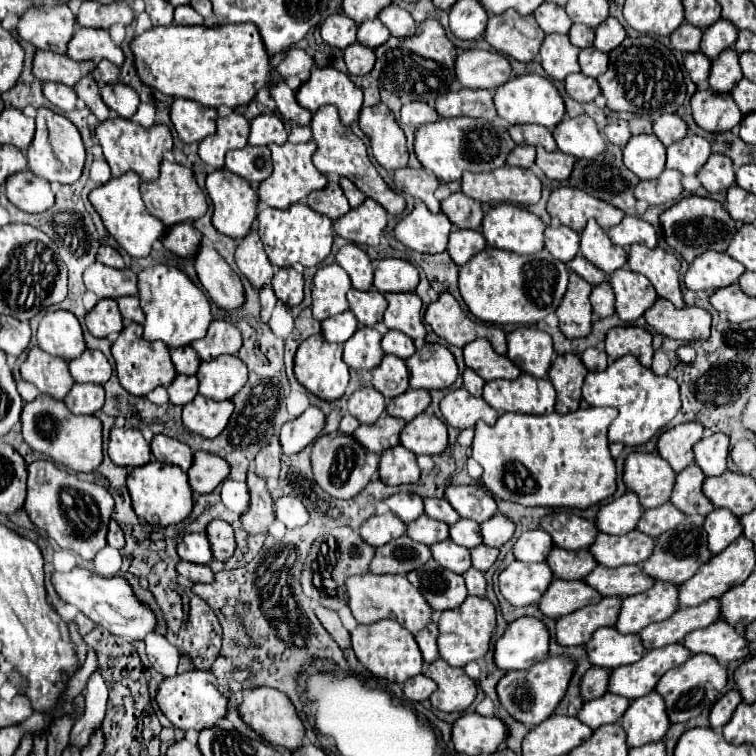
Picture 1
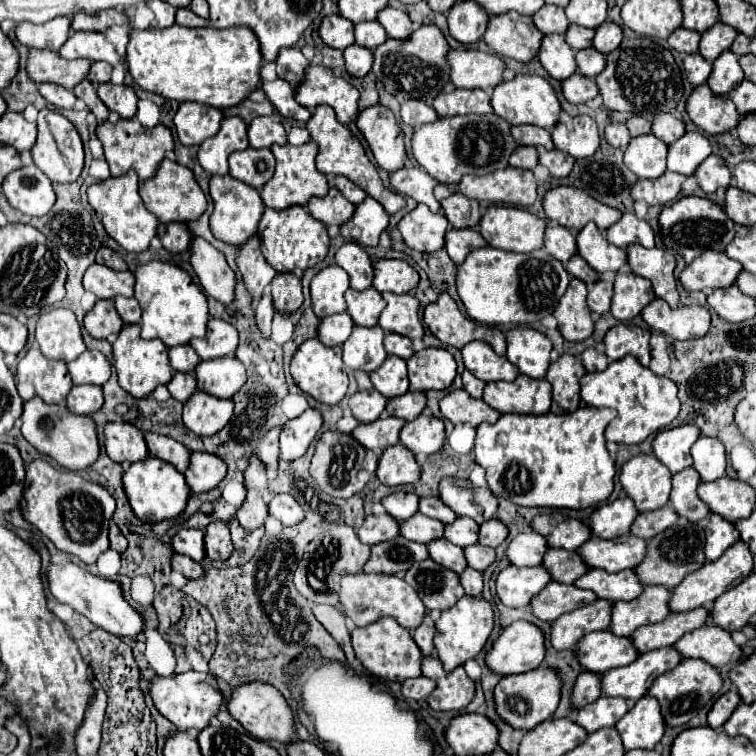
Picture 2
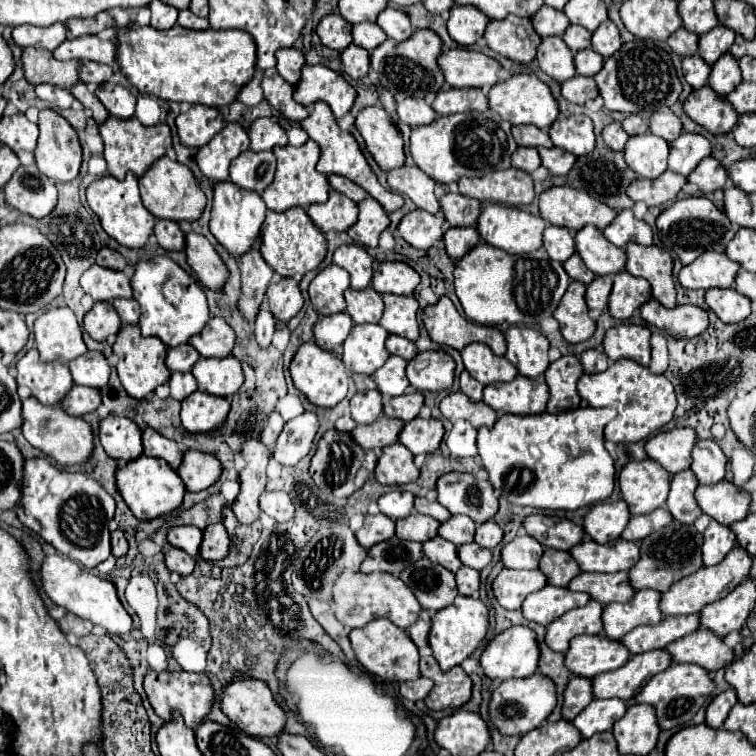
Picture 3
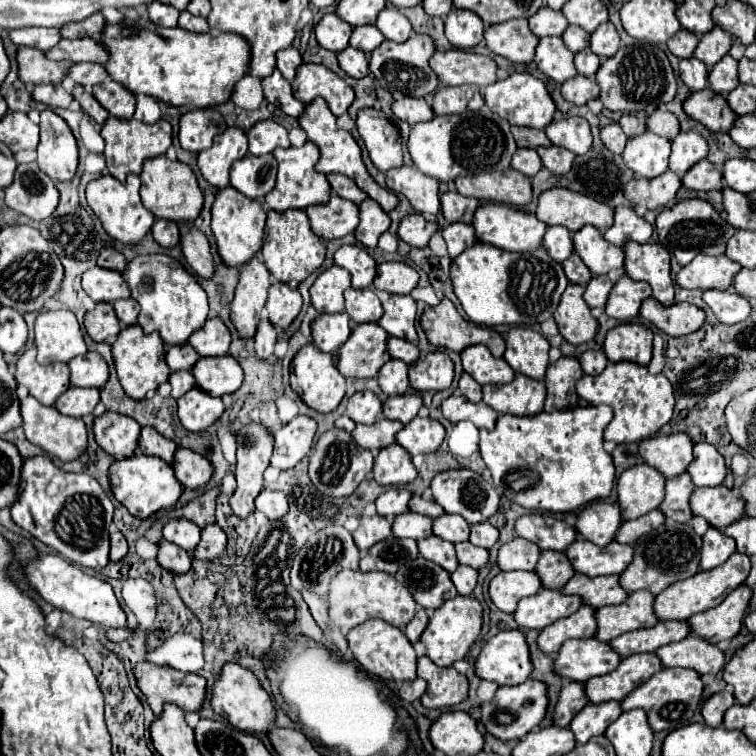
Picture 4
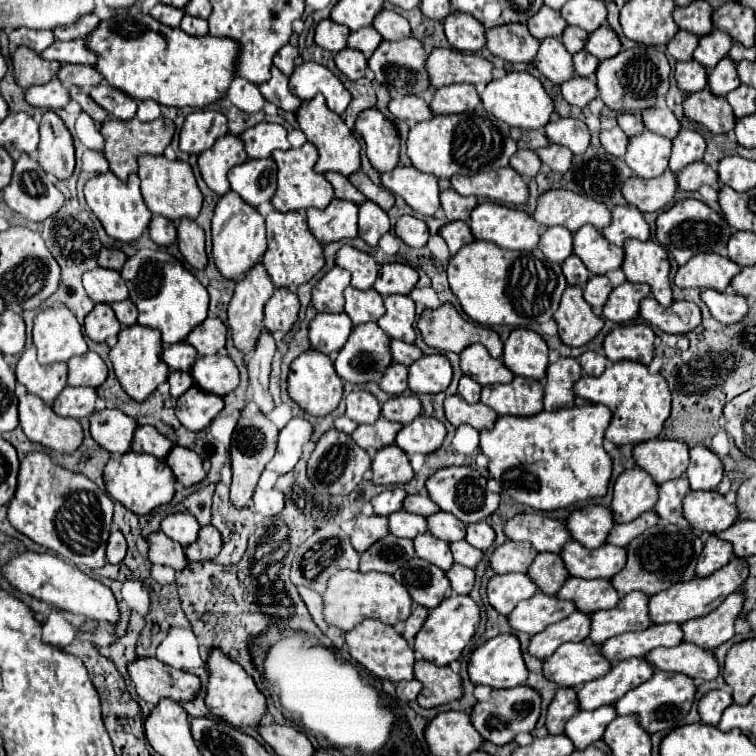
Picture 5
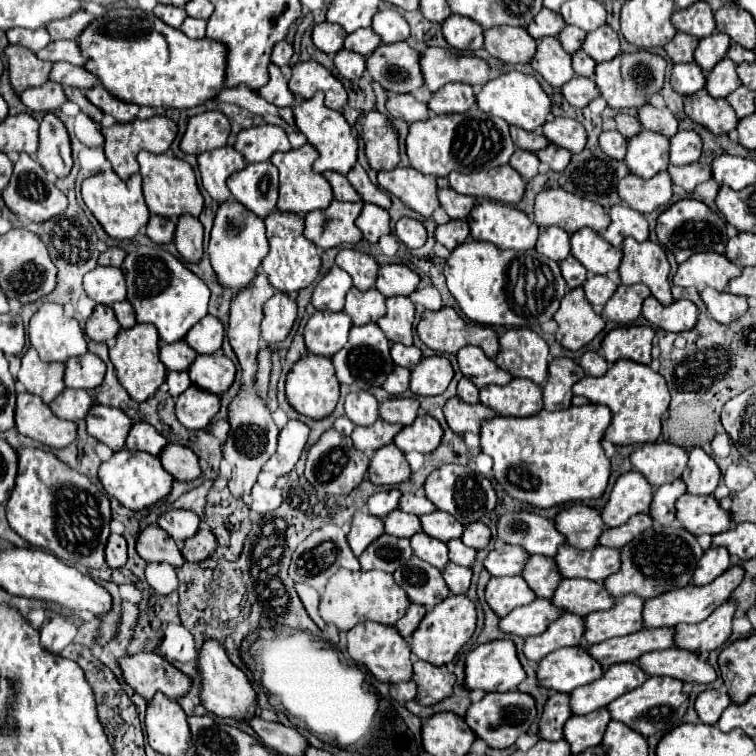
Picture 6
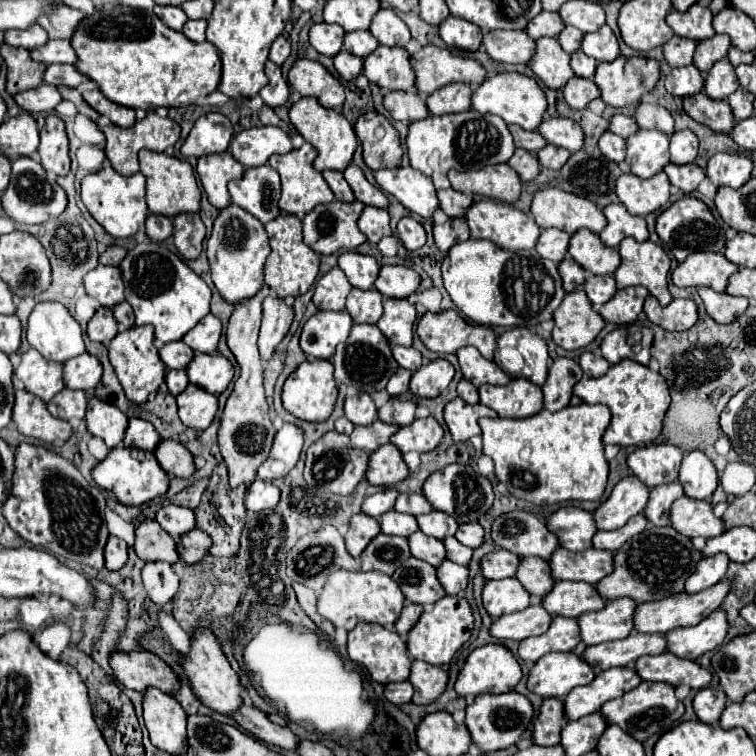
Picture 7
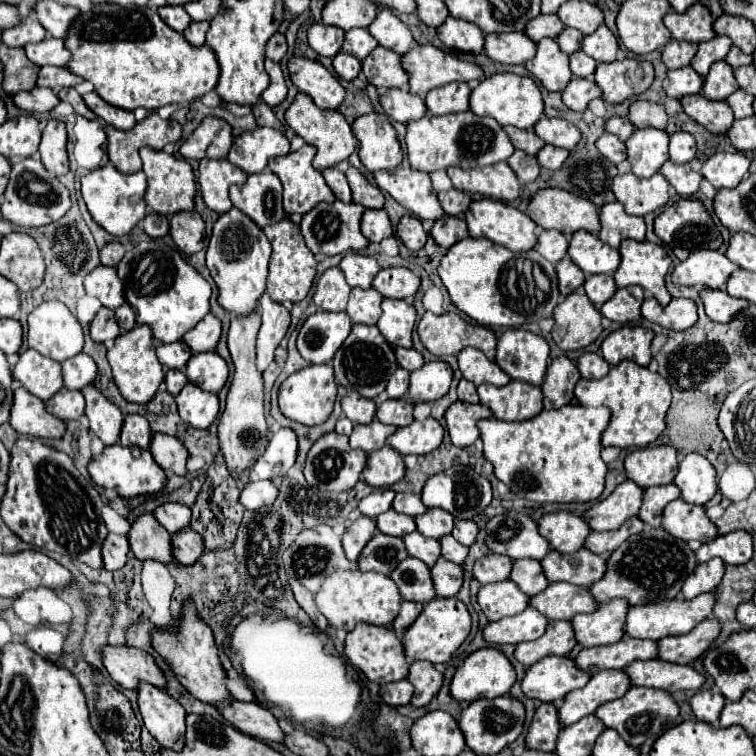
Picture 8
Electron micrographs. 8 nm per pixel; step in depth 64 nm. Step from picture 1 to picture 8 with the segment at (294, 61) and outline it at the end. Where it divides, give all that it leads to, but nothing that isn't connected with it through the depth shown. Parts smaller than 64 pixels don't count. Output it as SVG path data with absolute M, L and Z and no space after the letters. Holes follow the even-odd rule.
M276 32L276 34L268 40L268 44L266 44L266 58L274 60L274 62L280 62L280 58L282 58L284 54L286 54L286 38L284 38L284 34Z

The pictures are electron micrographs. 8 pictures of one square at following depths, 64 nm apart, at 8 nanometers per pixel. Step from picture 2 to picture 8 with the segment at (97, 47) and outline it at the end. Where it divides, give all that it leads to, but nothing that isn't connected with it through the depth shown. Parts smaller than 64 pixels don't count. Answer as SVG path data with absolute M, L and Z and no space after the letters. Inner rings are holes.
M44 38L38 44L26 44L24 46L26 56L30 62L34 62L36 66L64 66L66 60L70 60L70 52L66 52L62 40L58 38Z

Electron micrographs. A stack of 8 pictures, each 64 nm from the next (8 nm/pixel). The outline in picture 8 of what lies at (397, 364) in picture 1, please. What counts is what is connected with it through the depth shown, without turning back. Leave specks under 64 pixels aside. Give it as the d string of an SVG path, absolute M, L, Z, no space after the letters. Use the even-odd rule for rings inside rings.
M398 368L392 374L392 378L388 382L388 388L386 388L390 398L402 398L408 392L408 376L410 376L410 372L406 372L404 368Z

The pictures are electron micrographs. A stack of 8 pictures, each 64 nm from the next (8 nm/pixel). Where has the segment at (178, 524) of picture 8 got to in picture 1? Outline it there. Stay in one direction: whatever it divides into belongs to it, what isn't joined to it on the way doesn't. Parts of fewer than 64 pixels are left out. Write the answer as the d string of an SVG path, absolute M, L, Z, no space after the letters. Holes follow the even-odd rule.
M204 532L184 534L184 536L178 540L178 546L176 546L176 548L178 548L178 556L180 556L182 560L196 562L196 564L208 564L208 562L212 562L210 544L208 544Z

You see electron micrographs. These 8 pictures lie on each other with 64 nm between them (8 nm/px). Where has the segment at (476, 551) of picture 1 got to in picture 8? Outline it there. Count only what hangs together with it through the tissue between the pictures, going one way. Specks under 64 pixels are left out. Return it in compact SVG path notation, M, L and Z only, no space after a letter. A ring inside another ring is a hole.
M450 534L440 538L440 550L442 550L442 558L446 558L446 560L450 560L454 564L462 564L466 560L466 556L468 556L468 548L458 544L454 540L454 536L450 536Z

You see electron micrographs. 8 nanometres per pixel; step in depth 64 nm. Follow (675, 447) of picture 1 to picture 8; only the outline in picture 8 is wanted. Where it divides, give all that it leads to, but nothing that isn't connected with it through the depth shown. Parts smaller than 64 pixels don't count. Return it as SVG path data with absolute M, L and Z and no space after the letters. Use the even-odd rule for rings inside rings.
M648 446L648 448L640 448L640 450L630 452L626 456L626 460L624 460L626 478L634 480L640 488L670 484L674 480L676 468L678 468L678 452L672 446Z

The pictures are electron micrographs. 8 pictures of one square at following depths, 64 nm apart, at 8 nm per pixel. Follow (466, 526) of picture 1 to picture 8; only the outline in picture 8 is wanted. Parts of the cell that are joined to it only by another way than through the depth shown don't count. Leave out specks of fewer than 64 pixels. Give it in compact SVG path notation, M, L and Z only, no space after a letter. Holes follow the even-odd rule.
M430 508L414 520L416 520L416 528L420 534L436 538L436 540L450 534L454 528L454 518L442 508Z

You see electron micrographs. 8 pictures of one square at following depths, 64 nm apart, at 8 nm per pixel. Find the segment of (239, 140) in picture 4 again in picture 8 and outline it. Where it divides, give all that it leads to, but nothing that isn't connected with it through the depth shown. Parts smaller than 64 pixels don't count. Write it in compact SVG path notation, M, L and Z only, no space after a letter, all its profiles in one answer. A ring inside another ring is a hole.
M200 160L198 184L202 200L216 214L224 214L232 208L228 188L232 184L242 186L246 178L248 176L240 168L234 168L228 160Z

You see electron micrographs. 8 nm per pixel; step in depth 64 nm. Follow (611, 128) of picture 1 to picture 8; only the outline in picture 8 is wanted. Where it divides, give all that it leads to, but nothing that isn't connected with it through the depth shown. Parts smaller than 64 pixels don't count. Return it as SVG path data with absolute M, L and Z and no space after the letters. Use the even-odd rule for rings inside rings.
M602 134L598 138L596 148L602 152L602 156L606 156L612 164L620 164L626 160L626 146L622 140L618 140L618 136L614 134Z

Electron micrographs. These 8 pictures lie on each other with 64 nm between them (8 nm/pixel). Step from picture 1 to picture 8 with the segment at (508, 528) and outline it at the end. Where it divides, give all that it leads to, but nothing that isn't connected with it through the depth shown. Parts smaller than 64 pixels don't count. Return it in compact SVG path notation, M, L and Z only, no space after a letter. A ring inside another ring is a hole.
M456 520L454 524L454 530L452 530L452 536L464 544L464 546L470 546L476 536L478 536L478 526L472 522L472 520Z

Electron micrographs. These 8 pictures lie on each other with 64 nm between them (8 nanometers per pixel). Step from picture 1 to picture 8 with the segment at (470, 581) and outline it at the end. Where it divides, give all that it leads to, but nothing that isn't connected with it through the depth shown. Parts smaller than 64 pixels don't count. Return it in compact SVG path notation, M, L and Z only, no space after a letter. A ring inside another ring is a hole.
M438 558L436 564L430 568L432 582L434 582L434 592L436 598L452 598L462 586L462 566L450 564L448 560Z

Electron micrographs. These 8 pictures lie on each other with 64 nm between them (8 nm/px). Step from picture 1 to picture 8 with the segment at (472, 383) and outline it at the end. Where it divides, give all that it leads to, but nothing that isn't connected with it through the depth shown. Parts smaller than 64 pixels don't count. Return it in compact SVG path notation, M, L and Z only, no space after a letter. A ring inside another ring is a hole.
M460 380L458 384L458 398L464 400L464 402L470 402L470 404L478 404L478 392L476 392L476 386L470 382L470 380Z

